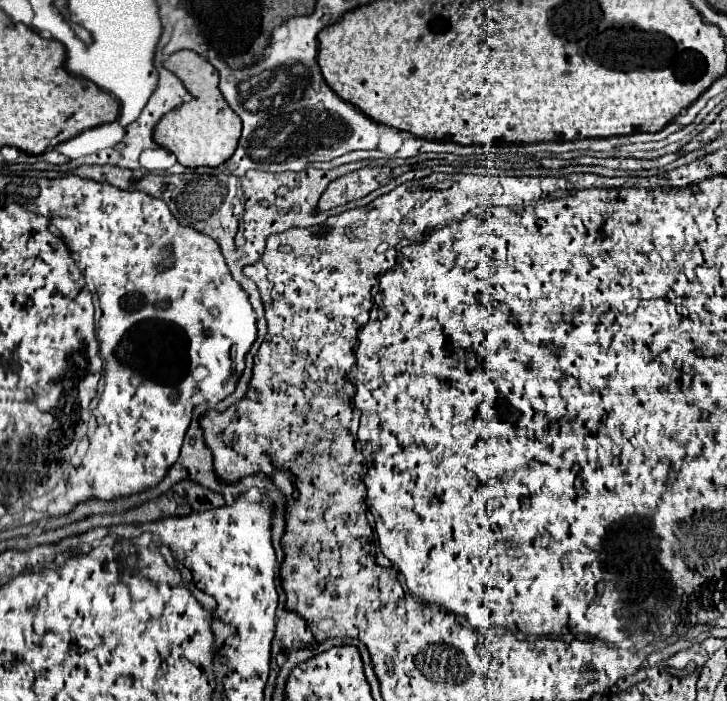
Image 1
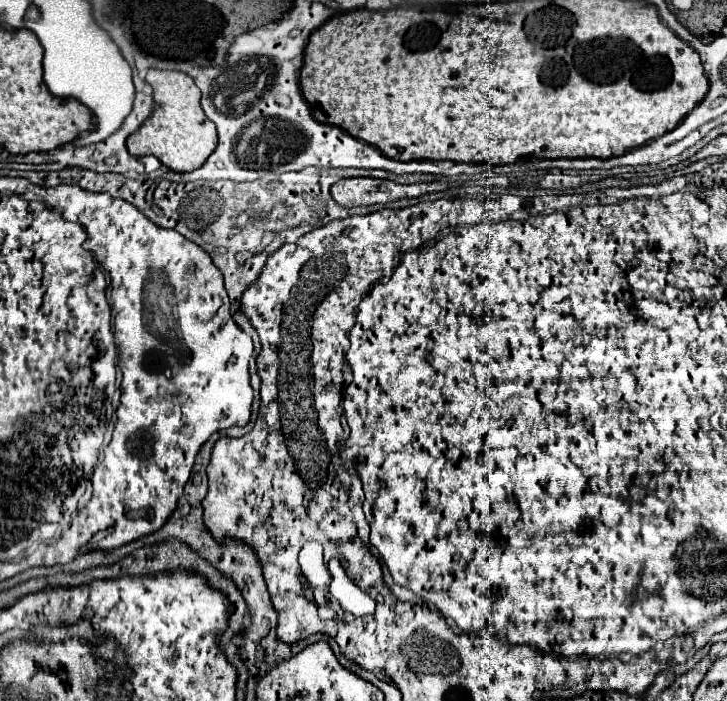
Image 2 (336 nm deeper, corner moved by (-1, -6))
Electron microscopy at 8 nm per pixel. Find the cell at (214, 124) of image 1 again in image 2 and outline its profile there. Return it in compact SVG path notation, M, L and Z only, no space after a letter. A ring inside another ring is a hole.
M149 69L145 81L153 87L153 99L157 103L151 117L127 139L127 149L133 157L155 155L163 165L173 171L193 171L209 159L209 153L217 147L217 127L201 109L201 91L195 81L181 71Z

